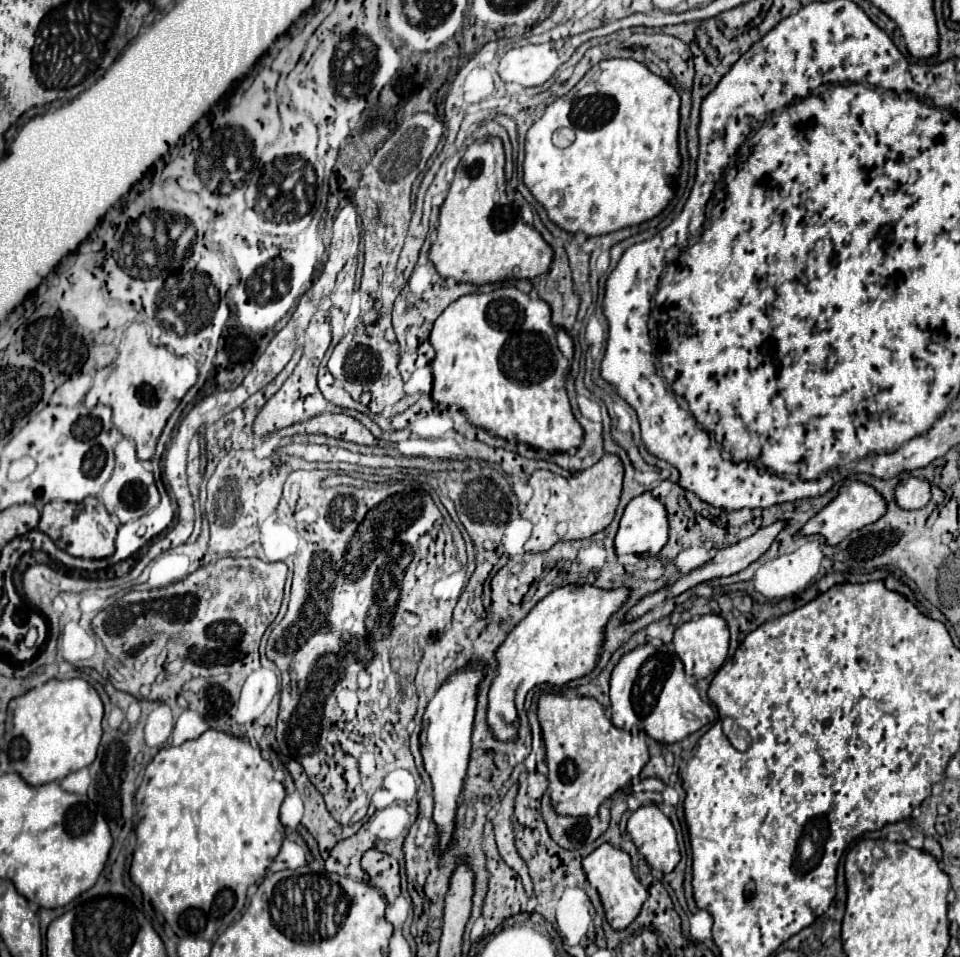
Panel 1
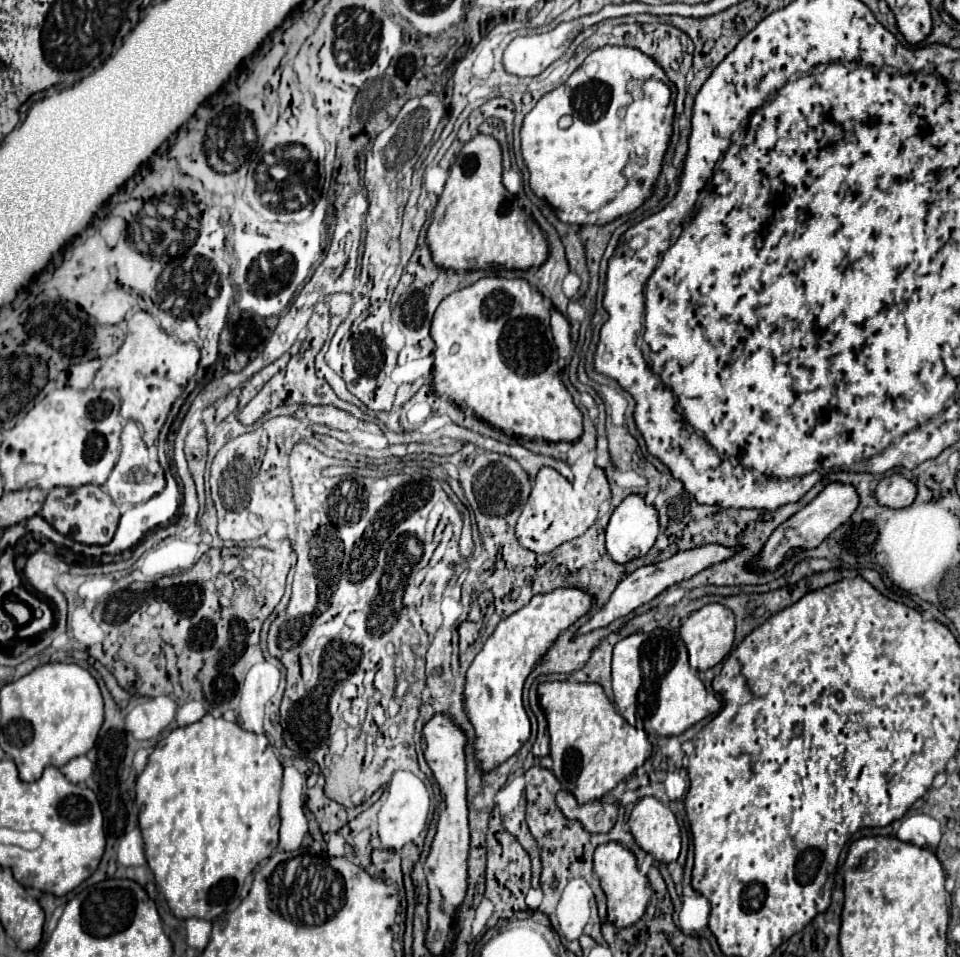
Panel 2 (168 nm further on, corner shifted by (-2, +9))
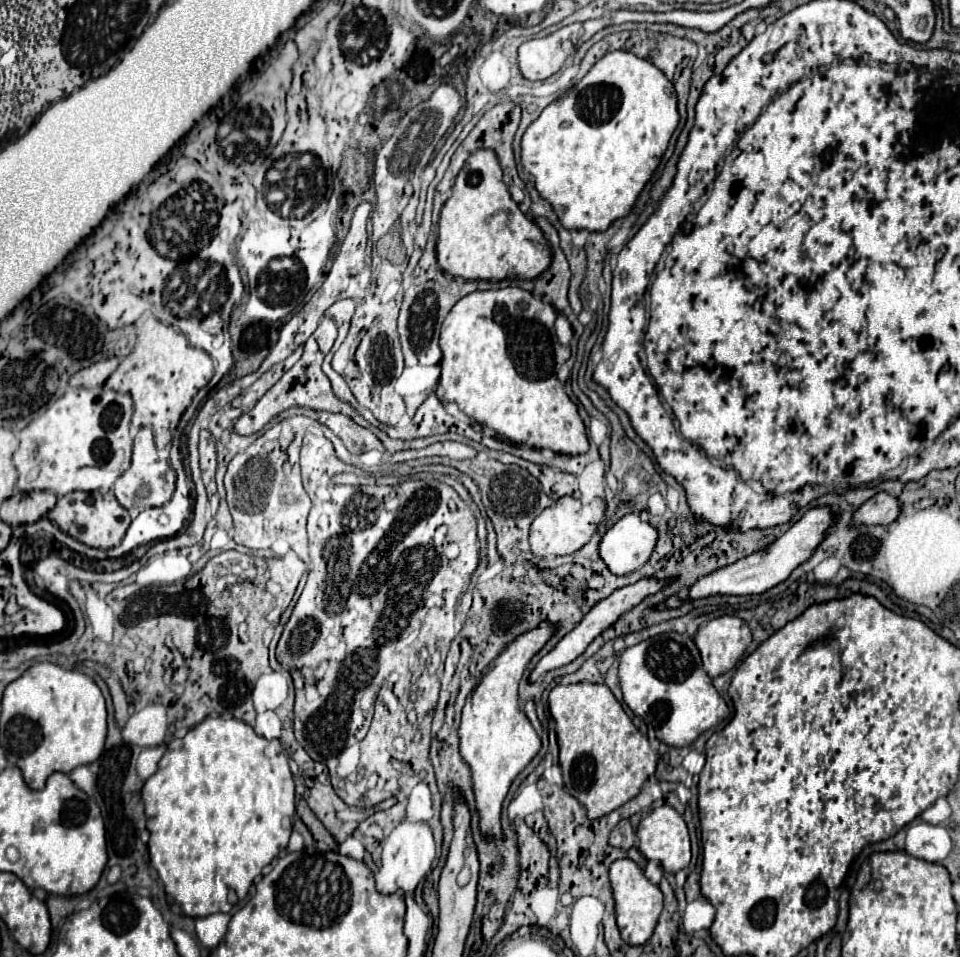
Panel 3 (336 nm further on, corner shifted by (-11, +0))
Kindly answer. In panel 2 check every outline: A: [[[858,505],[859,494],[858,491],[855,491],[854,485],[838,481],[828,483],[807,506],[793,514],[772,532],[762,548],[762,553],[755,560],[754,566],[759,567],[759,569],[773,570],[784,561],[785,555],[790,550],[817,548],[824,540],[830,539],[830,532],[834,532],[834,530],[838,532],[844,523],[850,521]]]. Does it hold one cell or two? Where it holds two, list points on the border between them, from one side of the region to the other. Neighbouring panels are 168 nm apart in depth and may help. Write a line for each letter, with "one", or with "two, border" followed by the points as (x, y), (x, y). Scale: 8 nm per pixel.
A: one

